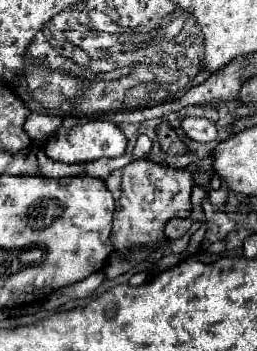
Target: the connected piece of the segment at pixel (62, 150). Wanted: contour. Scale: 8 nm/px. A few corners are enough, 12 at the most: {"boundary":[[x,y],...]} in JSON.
{"boundary":[[111,121],[59,127],[43,145],[61,163],[125,153]]}

